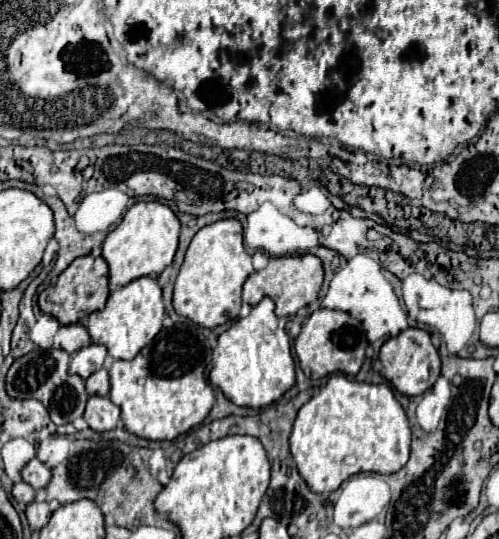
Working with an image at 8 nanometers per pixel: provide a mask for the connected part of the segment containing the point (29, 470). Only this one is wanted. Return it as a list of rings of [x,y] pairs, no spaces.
[[[33,458],[33,460],[21,470],[21,474],[23,474],[23,480],[25,480],[27,484],[31,484],[35,490],[45,488],[45,486],[49,484],[49,478],[51,478],[51,470],[49,470],[43,462],[39,462],[37,458]]]

